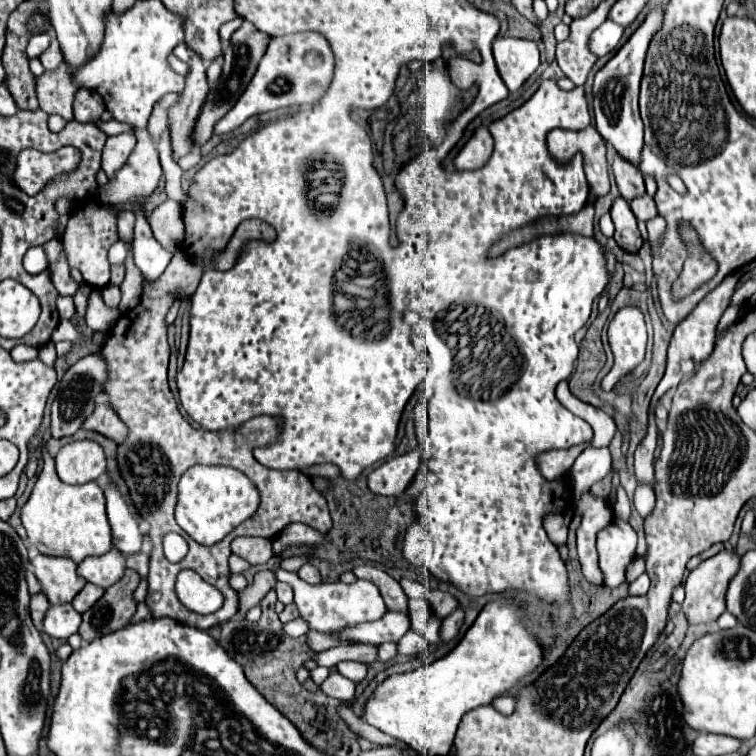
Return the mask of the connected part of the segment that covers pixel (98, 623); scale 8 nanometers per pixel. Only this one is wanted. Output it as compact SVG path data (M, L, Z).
M126 569L124 577L106 589L106 593L82 615L80 637L82 641L92 641L104 633L122 629L130 623L136 613L134 591L140 583L140 575L134 569Z

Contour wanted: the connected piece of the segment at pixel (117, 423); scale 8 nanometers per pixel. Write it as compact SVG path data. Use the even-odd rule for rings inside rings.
M108 403L96 405L94 413L84 421L82 427L90 429L90 431L98 431L116 443L122 443L130 433L126 423L116 415L116 411Z

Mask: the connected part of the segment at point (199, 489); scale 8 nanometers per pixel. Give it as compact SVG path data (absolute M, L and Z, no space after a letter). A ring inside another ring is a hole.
M190 469L178 483L176 523L200 545L214 545L222 541L236 525L251 517L256 512L258 503L258 491L246 475L230 475L224 479L222 473L204 473Z

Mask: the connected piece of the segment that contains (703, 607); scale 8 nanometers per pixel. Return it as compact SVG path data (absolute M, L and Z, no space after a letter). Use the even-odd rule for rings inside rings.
M720 551L718 555L702 561L686 579L686 599L682 603L682 611L688 619L690 625L702 625L716 621L724 611L726 611L726 589L730 579L738 573L740 569L740 557L736 551Z

